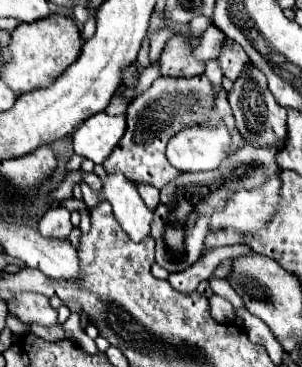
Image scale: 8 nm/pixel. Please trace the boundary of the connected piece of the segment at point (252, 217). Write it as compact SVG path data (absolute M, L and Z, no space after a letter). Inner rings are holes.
M275 174L257 190L239 190L229 200L225 210L213 214L211 230L233 226L243 232L253 232L263 228L273 216L273 210L279 202L279 188L281 182L279 176Z

